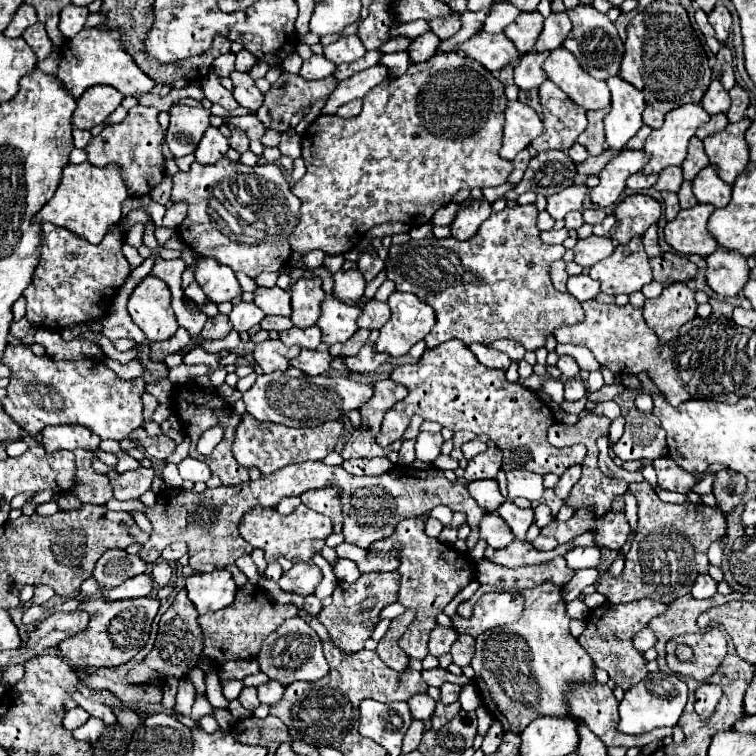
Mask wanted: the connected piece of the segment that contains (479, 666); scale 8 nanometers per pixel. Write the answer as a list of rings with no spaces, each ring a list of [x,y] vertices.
[[[544,582],[532,590],[524,590],[522,596],[526,598],[526,606],[520,620],[516,620],[512,626],[490,628],[480,636],[476,636],[476,654],[472,660],[472,668],[476,672],[474,684],[480,688],[484,706],[488,708],[492,718],[500,722],[504,732],[514,732],[514,734],[520,734],[530,724],[530,720],[534,720],[534,714],[550,714],[556,718],[572,716],[566,698],[568,688],[572,684],[596,682],[592,658],[570,636],[568,630],[570,618],[566,616],[566,604],[562,600],[561,590],[556,590],[556,586],[551,582]]]

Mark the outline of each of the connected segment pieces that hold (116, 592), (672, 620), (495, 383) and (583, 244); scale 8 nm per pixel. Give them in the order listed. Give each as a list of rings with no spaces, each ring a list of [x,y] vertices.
[[[140,574],[132,580],[122,582],[116,588],[104,588],[102,596],[108,602],[114,600],[124,600],[124,598],[140,598],[140,596],[148,596],[152,592],[152,578],[148,574]]]
[[[714,594],[714,596],[708,598],[708,600],[696,600],[696,598],[692,598],[692,596],[684,596],[684,598],[678,598],[676,602],[672,602],[662,616],[656,616],[656,618],[652,618],[652,620],[648,622],[648,628],[656,634],[654,650],[658,652],[656,661],[662,672],[672,674],[665,660],[666,652],[664,652],[664,644],[666,644],[672,636],[700,632],[698,624],[696,624],[698,612],[706,612],[708,608],[718,606],[718,604],[724,604],[726,600],[728,600],[728,598],[722,596],[722,594]]]
[[[448,340],[434,350],[426,350],[422,362],[400,366],[390,374],[390,378],[396,384],[406,386],[408,396],[386,412],[382,430],[376,436],[376,444],[382,448],[400,440],[410,418],[418,414],[452,432],[470,430],[476,436],[486,434],[504,452],[502,468],[506,472],[518,468],[536,474],[554,472],[560,476],[568,466],[582,464],[586,458],[586,446],[552,446],[546,440],[546,430],[554,424],[552,408],[544,404],[536,392],[526,390],[518,382],[508,382],[504,370],[480,364],[470,348],[460,340]]]
[[[588,236],[578,240],[574,248],[574,262],[578,262],[584,268],[594,266],[596,262],[608,258],[614,252],[614,242],[608,236]]]

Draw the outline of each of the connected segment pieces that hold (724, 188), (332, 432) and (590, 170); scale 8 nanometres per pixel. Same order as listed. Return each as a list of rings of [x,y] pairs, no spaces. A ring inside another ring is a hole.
[[[706,166],[692,180],[692,192],[694,192],[694,196],[696,196],[698,202],[702,202],[702,204],[714,204],[716,208],[722,208],[722,206],[726,206],[730,202],[732,186],[726,184],[718,176],[718,172],[714,170],[714,166]]]
[[[248,412],[242,414],[242,420],[236,428],[236,438],[232,444],[234,458],[244,468],[258,468],[262,474],[272,474],[288,464],[306,462],[306,460],[324,460],[330,454],[342,434],[344,420],[330,420],[314,428],[288,428],[272,422],[260,422]]]
[[[604,150],[600,156],[590,156],[586,162],[578,164],[578,174],[600,174],[600,170],[618,154],[620,150]]]

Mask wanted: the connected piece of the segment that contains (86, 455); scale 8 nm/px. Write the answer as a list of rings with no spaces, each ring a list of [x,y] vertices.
[[[74,450],[76,456],[76,474],[80,474],[80,480],[84,482],[84,486],[80,488],[80,494],[76,494],[82,502],[90,502],[90,504],[104,504],[106,500],[110,500],[106,494],[108,492],[108,478],[100,478],[106,474],[100,474],[92,468],[92,460],[96,460],[98,456],[94,452],[88,450]]]

